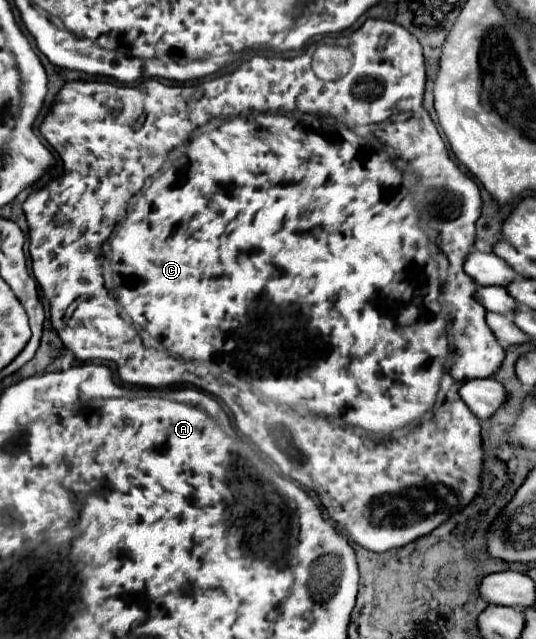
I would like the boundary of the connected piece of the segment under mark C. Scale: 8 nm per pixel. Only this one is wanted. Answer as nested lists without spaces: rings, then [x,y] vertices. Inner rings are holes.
[[[367,19],[355,33],[351,33],[349,37],[339,37],[339,39],[335,39],[335,41],[347,41],[347,43],[343,43],[351,53],[353,53],[353,65],[351,65],[351,69],[349,69],[349,75],[345,75],[345,77],[341,77],[341,79],[335,79],[335,81],[331,81],[331,83],[323,83],[323,79],[319,79],[319,77],[315,77],[315,73],[313,73],[313,69],[311,69],[311,57],[313,57],[313,51],[315,51],[315,45],[311,45],[305,53],[301,53],[301,55],[297,55],[297,57],[293,57],[293,59],[290,58],[282,58],[281,56],[264,56],[256,54],[253,56],[253,59],[251,61],[245,61],[241,67],[237,67],[233,73],[229,73],[229,75],[221,75],[221,77],[215,77],[215,79],[209,79],[209,81],[201,81],[201,83],[195,83],[195,85],[175,85],[175,87],[171,87],[171,85],[163,85],[163,83],[159,83],[159,81],[155,81],[155,79],[147,79],[147,81],[143,81],[143,83],[139,83],[139,85],[111,85],[111,83],[101,83],[101,81],[73,81],[73,83],[67,83],[67,85],[63,85],[63,89],[59,91],[59,95],[57,95],[57,99],[55,99],[55,103],[53,103],[53,107],[51,107],[51,111],[47,113],[47,117],[43,119],[43,123],[41,123],[41,135],[47,139],[47,143],[55,149],[55,153],[61,157],[61,161],[63,161],[63,169],[65,169],[65,173],[63,173],[63,177],[61,179],[57,179],[55,183],[49,183],[47,187],[43,187],[41,191],[35,191],[35,193],[31,193],[29,197],[27,197],[27,201],[23,203],[22,208],[26,217],[27,225],[29,225],[29,253],[31,253],[31,261],[33,261],[33,275],[35,275],[35,279],[39,281],[39,285],[41,285],[41,289],[43,289],[43,293],[45,293],[45,297],[49,299],[49,305],[51,305],[51,323],[53,323],[53,327],[55,327],[55,331],[59,333],[59,337],[61,337],[61,341],[63,341],[63,345],[69,349],[69,351],[73,351],[75,353],[75,357],[79,359],[79,361],[89,361],[89,359],[103,359],[103,361],[113,361],[113,363],[117,363],[117,369],[119,369],[119,377],[121,377],[121,381],[123,383],[129,383],[129,385],[141,385],[141,387],[167,387],[167,385],[179,385],[179,383],[186,383],[189,385],[192,385],[196,388],[200,388],[203,391],[207,391],[211,395],[223,399],[225,401],[225,405],[231,410],[231,413],[233,413],[233,419],[234,423],[236,423],[236,427],[239,430],[239,432],[245,436],[247,440],[249,440],[253,445],[265,456],[268,458],[273,459],[275,461],[276,465],[279,465],[279,469],[281,469],[281,473],[285,475],[285,477],[289,477],[289,479],[295,479],[297,483],[301,483],[301,485],[305,485],[305,487],[309,487],[309,489],[313,489],[317,495],[319,495],[319,499],[321,499],[321,503],[323,503],[323,507],[329,511],[329,517],[331,519],[335,519],[341,527],[343,527],[343,531],[355,541],[355,543],[359,543],[361,547],[365,547],[365,549],[369,549],[369,551],[375,551],[375,553],[383,553],[383,551],[389,551],[389,549],[393,549],[393,547],[403,547],[403,545],[407,545],[407,543],[411,543],[411,541],[415,541],[417,537],[421,537],[421,535],[427,535],[427,533],[431,533],[435,527],[439,527],[439,523],[443,523],[449,515],[453,515],[455,511],[459,511],[459,509],[463,509],[473,497],[475,497],[475,491],[479,489],[479,463],[481,463],[481,443],[479,443],[479,419],[485,419],[487,415],[491,415],[491,411],[497,411],[499,409],[499,403],[503,403],[503,399],[507,399],[507,395],[503,395],[503,385],[499,383],[499,381],[495,381],[495,379],[491,379],[491,375],[499,369],[499,363],[503,363],[503,355],[505,355],[505,351],[503,351],[503,347],[497,343],[497,339],[495,339],[495,335],[491,335],[491,329],[487,327],[487,323],[485,323],[485,309],[475,301],[475,297],[473,297],[473,293],[475,293],[475,281],[471,281],[469,279],[469,275],[465,275],[463,273],[463,261],[465,261],[465,257],[471,253],[471,249],[473,249],[473,241],[475,241],[475,221],[479,219],[479,215],[481,215],[481,197],[479,197],[479,187],[477,187],[477,183],[471,179],[471,177],[467,177],[453,161],[451,161],[451,157],[449,157],[449,151],[447,151],[447,147],[445,147],[445,143],[443,143],[443,139],[439,137],[439,133],[437,133],[437,129],[435,129],[435,125],[433,125],[433,121],[431,121],[431,117],[429,117],[429,113],[423,109],[423,91],[425,91],[425,59],[423,59],[423,51],[421,51],[421,47],[419,47],[419,41],[405,29],[405,27],[399,27],[397,23],[393,23],[393,21],[383,21],[383,19]],[[297,113],[301,113],[301,115],[317,115],[317,113],[327,113],[327,115],[331,115],[331,117],[315,117],[311,123],[303,123],[301,119],[299,119],[299,115]],[[211,119],[223,119],[221,121],[221,125],[219,127],[215,127],[215,129],[209,129],[209,131],[201,131],[199,127],[203,127],[203,125],[207,125]],[[371,123],[377,123],[377,125],[383,125],[383,131],[381,133],[377,133],[375,137],[379,139],[379,141],[383,141],[383,143],[387,143],[389,147],[393,147],[393,151],[395,151],[395,159],[396,161],[393,161],[389,155],[379,155],[375,149],[369,149],[367,145],[365,145],[365,141],[363,139],[359,139],[349,127],[355,127],[355,125],[371,125]],[[177,147],[181,147],[181,157],[179,159],[175,159],[173,163],[171,161],[167,161],[169,159],[169,155],[171,155],[171,151],[175,151]],[[401,169],[404,169],[405,172],[408,170],[413,173],[413,175],[408,175],[408,180],[411,184],[411,189],[415,190],[415,193],[411,195],[411,191],[407,191],[401,183],[403,183],[403,171]],[[155,175],[159,175],[155,181],[153,181],[153,185],[137,199],[137,203],[133,205],[133,209],[131,211],[127,211],[127,207],[129,207],[129,199],[145,185],[145,181],[149,179],[149,177],[155,177]],[[381,199],[383,199],[383,209],[373,209],[377,203],[381,203]],[[419,221],[423,223],[423,227],[429,227],[429,229],[435,229],[435,231],[439,231],[439,249],[441,249],[441,253],[443,255],[447,255],[449,257],[449,275],[447,275],[447,281],[445,281],[445,285],[443,285],[443,293],[441,293],[441,303],[443,305],[449,305],[444,306],[444,313],[448,316],[448,323],[451,323],[451,343],[453,343],[453,347],[455,347],[455,355],[457,355],[457,361],[451,365],[451,377],[455,379],[455,385],[451,387],[451,395],[447,395],[447,399],[445,399],[445,403],[439,407],[439,411],[437,411],[437,415],[431,419],[431,421],[425,421],[425,419],[421,419],[431,407],[433,407],[433,403],[435,403],[435,395],[437,395],[437,391],[439,391],[439,381],[441,381],[441,375],[443,375],[443,363],[447,361],[447,357],[449,357],[449,351],[447,351],[447,323],[443,323],[443,319],[445,319],[445,315],[441,313],[441,309],[439,309],[439,301],[437,301],[437,297],[439,297],[439,285],[437,285],[437,265],[435,265],[435,261],[431,261],[429,259],[429,249],[427,249],[427,245],[429,245],[429,239],[427,239],[427,235],[419,229]],[[117,223],[121,223],[121,227],[123,227],[123,235],[115,235],[115,239],[111,239],[111,247],[115,247],[115,275],[119,277],[119,283],[121,283],[121,289],[119,289],[119,295],[117,295],[117,299],[109,293],[109,289],[105,287],[105,281],[103,281],[103,269],[101,269],[101,263],[103,263],[103,257],[101,257],[101,247],[103,247],[103,243],[109,239],[109,235],[113,233],[113,229],[115,229],[115,225]],[[146,332],[149,333],[149,335],[153,335],[153,337],[157,337],[157,339],[161,339],[161,343],[163,343],[163,349],[155,349],[155,348],[149,348],[145,347],[143,345],[143,341],[141,338],[141,333]],[[241,337],[249,337],[249,353],[259,353],[259,355],[215,355],[215,351],[221,351],[221,347],[225,347],[227,343],[231,343],[231,341],[241,341]],[[421,419],[421,425],[417,425],[417,427],[413,427],[413,429],[409,429],[407,433],[405,433],[405,439],[403,439],[403,435],[401,437],[395,437],[395,441],[387,442],[384,445],[377,445],[377,443],[373,443],[373,445],[367,445],[367,440],[365,437],[362,437],[361,434],[361,442],[359,439],[359,429],[363,429],[365,433],[369,433],[369,435],[373,435],[373,437],[387,437],[387,435],[391,435],[395,429],[401,429],[401,427],[407,427],[407,425],[411,425],[411,423],[417,423]]]

